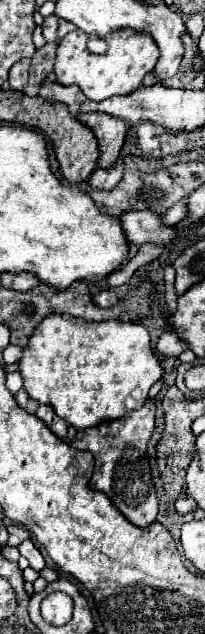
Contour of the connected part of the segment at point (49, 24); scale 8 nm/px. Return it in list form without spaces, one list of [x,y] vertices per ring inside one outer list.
[[[48,16],[48,18],[44,20],[42,28],[44,28],[44,38],[46,38],[46,42],[56,42],[56,40],[58,40],[58,38],[56,38],[58,18],[56,18],[56,16]]]

